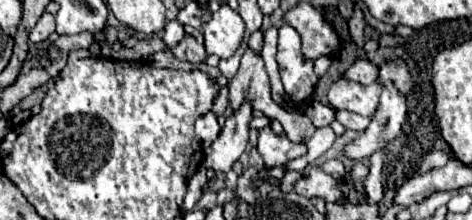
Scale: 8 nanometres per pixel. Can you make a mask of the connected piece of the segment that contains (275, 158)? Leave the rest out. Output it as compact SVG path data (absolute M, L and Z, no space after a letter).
M265 126L259 130L257 150L263 156L263 162L267 164L267 168L273 168L273 166L281 166L283 160L287 162L287 160L305 156L307 144L291 142L287 134L275 134L269 126Z

